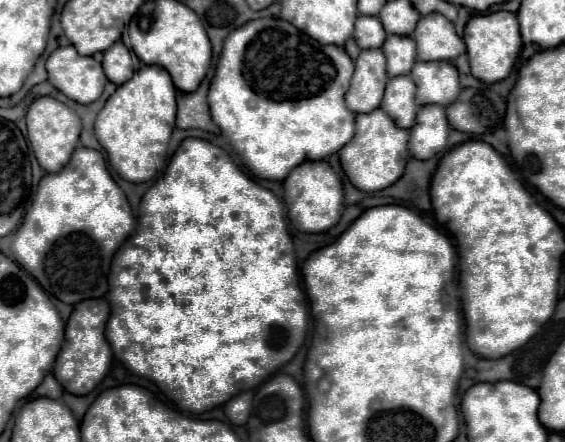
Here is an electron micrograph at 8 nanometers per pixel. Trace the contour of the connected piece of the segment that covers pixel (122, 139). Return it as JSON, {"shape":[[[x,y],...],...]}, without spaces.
{"shape":[[[141,66],[105,102],[95,120],[95,136],[105,148],[115,172],[129,182],[152,180],[165,160],[167,144],[175,126],[175,86],[161,66]]]}

